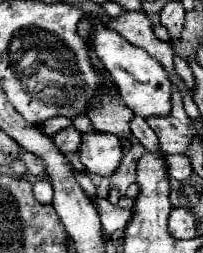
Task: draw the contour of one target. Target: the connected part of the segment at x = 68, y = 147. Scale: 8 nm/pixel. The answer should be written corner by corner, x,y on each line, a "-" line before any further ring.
65,128
61,130
59,134
53,136
57,148
63,152
63,154
69,154
69,152
75,152
79,146
81,146
81,134
75,130
75,128

